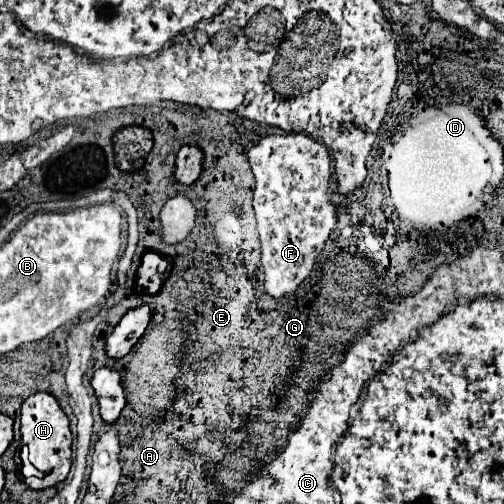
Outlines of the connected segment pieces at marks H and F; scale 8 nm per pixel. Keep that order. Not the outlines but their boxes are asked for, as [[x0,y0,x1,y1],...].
[[22,391,72,489],[248,133,338,293]]

